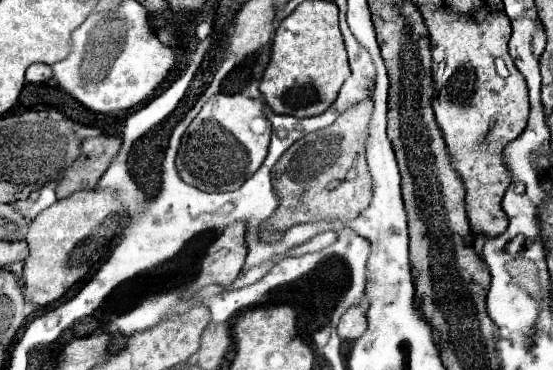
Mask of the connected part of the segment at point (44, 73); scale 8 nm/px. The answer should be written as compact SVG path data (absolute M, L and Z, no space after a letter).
M32 64L26 70L26 82L38 84L38 82L46 82L52 76L52 68L48 64Z

